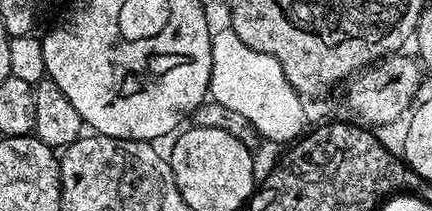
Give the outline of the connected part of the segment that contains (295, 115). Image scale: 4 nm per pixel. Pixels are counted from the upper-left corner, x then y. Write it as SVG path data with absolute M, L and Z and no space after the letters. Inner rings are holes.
M225 26L222 32L214 31L213 37L213 69L211 70L211 82L209 91L212 99L217 99L225 108L230 108L237 116L242 116L255 131L277 144L288 145L296 141L306 131L305 108L302 97L287 82L283 74L283 66L269 54L263 54L257 50L251 50L249 46L235 34L232 27Z

